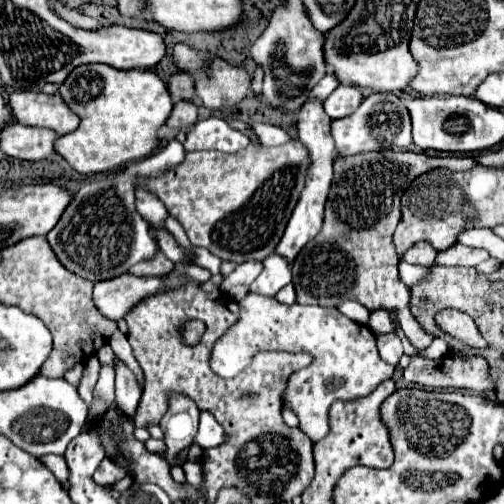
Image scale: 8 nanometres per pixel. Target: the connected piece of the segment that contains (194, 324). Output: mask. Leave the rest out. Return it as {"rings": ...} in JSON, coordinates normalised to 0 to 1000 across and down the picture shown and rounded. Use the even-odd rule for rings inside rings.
{"rings":[[[375,637],[375,641],[363,649],[363,673],[371,677],[371,685],[395,681],[399,665],[403,665],[403,641],[399,641],[399,637]]]}

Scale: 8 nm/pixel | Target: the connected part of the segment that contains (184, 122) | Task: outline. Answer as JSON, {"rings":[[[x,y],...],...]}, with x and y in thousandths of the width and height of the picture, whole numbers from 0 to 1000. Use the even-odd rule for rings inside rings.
{"rings":[[[351,200],[339,232],[331,236],[331,248],[359,256],[387,248],[387,240],[391,240],[391,208],[383,200]]]}

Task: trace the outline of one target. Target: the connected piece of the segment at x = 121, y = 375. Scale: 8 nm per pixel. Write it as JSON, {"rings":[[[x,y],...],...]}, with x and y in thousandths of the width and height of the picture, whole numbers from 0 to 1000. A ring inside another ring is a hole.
{"rings":[[[228,708],[228,800],[236,804],[236,812],[244,812],[244,819],[260,819],[260,827],[268,823],[268,804],[276,800],[280,788],[280,764],[268,752],[268,740]]]}

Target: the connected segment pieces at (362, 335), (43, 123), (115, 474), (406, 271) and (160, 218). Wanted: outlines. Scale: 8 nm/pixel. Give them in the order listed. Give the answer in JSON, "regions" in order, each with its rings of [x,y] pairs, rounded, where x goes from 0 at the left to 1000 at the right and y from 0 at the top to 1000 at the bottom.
{"regions":[[[[494,581],[474,597],[474,613],[474,641],[462,645],[423,688],[419,732],[437,748],[456,752],[498,720],[502,700],[514,692],[617,700],[625,716],[613,728],[577,740],[562,780],[562,808],[593,827],[593,847],[609,867],[641,867],[633,859],[649,859],[649,812],[661,796],[704,796],[728,788],[752,760],[780,744],[780,728],[752,708],[736,653],[688,633],[665,609],[649,613],[593,601],[562,605],[550,593]]],[[[30,181],[18,192],[18,212],[26,228],[46,248],[65,252],[101,252],[117,268],[129,268],[157,248],[157,228],[141,224],[137,208],[121,196],[117,185],[69,185],[69,181]]],[[[204,911],[200,923],[192,927],[185,950],[192,962],[224,962],[228,954],[240,954],[252,938],[244,938],[244,931],[236,931],[232,923],[220,923],[220,915]]],[[[804,518],[792,522],[792,550],[796,550],[796,558],[800,558],[808,569],[815,569],[815,565],[827,562],[827,558],[835,558],[851,538],[855,538],[855,530],[812,526],[812,522],[804,522]]],[[[274,371],[268,375],[270,415],[284,435],[312,454],[327,452],[327,435],[335,423],[315,393],[296,377]]]]}

